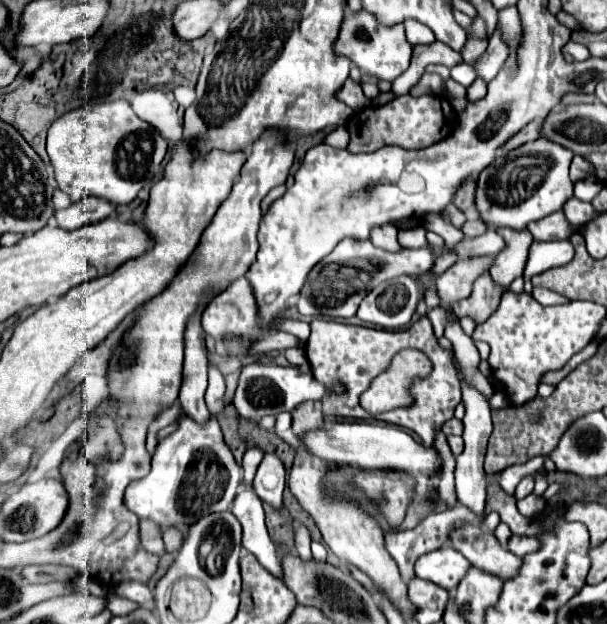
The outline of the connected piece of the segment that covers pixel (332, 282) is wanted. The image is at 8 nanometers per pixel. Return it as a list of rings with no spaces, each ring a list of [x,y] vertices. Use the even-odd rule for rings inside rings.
[[[343,238],[335,250],[311,270],[311,278],[307,278],[297,308],[305,316],[335,316],[335,318],[351,318],[355,316],[361,300],[381,282],[389,278],[409,276],[409,274],[421,274],[431,270],[435,264],[435,254],[431,246],[423,248],[401,248],[399,252],[387,252],[371,244],[371,240],[355,240],[355,238]]]

